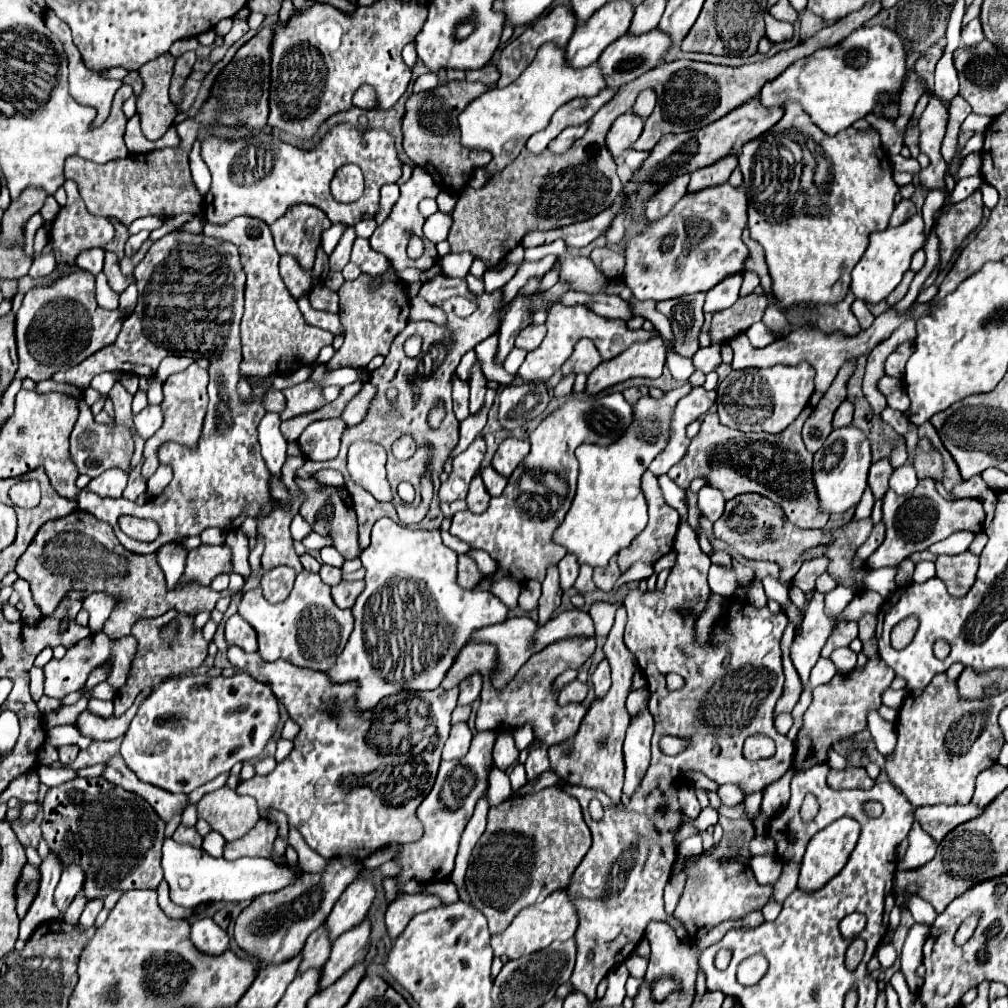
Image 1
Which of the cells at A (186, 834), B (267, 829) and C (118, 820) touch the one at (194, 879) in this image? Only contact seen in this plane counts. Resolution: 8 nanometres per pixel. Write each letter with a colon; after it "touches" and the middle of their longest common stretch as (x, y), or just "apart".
A: touches (185, 843)
B: touches (263, 858)
C: touches (161, 857)

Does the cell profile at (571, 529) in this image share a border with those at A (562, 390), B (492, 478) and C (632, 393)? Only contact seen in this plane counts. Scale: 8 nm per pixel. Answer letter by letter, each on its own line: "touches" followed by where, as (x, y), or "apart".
A: apart
B: apart
C: touches (638, 398)

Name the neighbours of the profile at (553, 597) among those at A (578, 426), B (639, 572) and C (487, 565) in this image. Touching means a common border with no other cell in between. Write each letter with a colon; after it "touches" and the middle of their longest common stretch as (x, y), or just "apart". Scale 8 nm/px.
A: touches (546, 570)
B: apart
C: apart

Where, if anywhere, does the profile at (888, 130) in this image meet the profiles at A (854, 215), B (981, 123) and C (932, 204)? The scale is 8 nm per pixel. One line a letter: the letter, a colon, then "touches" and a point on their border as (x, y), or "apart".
A: touches (880, 141)
B: apart
C: apart

